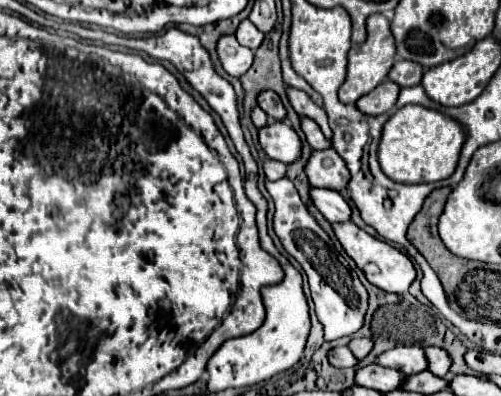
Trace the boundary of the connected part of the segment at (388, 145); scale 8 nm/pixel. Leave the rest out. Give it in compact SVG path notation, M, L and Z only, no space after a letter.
M417 104L403 106L383 124L383 134L377 150L379 166L387 178L403 184L423 184L449 178L457 166L459 150L463 146L465 132L459 122L449 116L429 110Z

